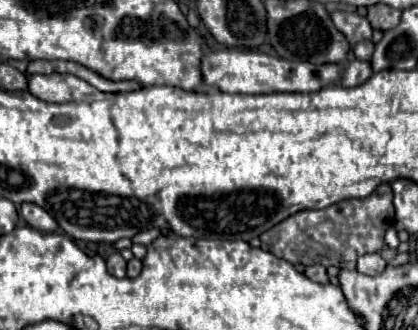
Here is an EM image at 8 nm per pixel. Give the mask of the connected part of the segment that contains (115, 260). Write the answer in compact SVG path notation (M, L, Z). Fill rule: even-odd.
M114 253L106 259L106 265L108 265L108 271L114 275L114 277L126 277L126 261L122 259L120 253Z

